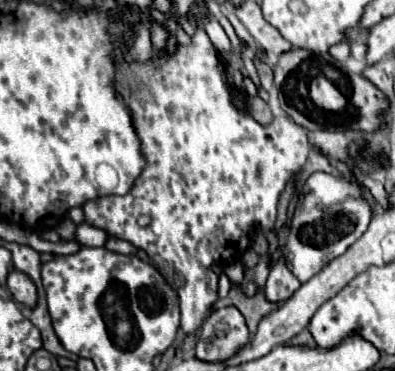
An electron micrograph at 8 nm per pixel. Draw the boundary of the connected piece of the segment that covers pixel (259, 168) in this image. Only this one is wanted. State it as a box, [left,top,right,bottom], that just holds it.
[83,30,311,350]

